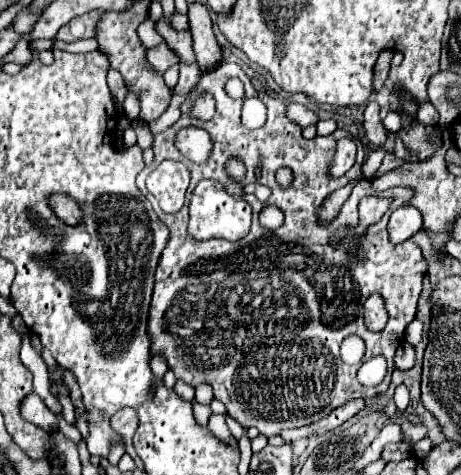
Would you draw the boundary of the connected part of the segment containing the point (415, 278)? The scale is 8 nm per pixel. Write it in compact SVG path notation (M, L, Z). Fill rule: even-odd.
M223 62L201 76L199 86L181 106L181 118L165 132L155 134L152 165L159 165L167 158L185 160L173 146L173 138L177 126L189 124L207 128L213 138L213 154L203 168L191 168L185 205L177 214L165 214L157 200L151 202L169 230L169 242L155 272L151 310L147 318L151 356L163 356L167 366L175 372L175 378L193 388L199 384L211 384L215 400L223 402L231 418L245 428L257 426L267 438L279 436L287 428L309 426L351 398L373 398L385 394L385 388L389 388L391 382L393 354L403 342L407 324L415 318L427 262L415 242L391 244L387 234L387 216L369 226L365 236L345 236L337 248L333 248L329 240L335 232L359 224L357 204L363 196L391 196L393 208L397 208L409 204L415 192L407 186L393 186L385 192L375 192L369 180L357 182L339 216L329 226L319 226L315 222L315 212L323 200L333 190L361 176L363 144L355 138L355 166L345 176L333 178L329 174L329 164L333 162L337 140L347 136L347 132L337 128L329 136L305 140L301 136L301 126L287 118L287 106L265 92L255 90L251 78L237 64ZM233 76L245 84L245 96L257 96L267 106L267 122L259 130L247 130L241 124L243 100L233 100L225 92L225 84ZM201 94L211 94L215 98L215 116L207 122L191 116L193 102ZM231 156L239 156L247 166L247 176L241 184L259 182L271 188L271 204L285 214L285 222L277 230L261 228L257 216L263 204L257 202L255 196L247 196L247 202L253 212L257 210L257 214L253 214L251 232L241 242L195 240L187 232L187 206L192 191L201 178L235 184L223 174L223 164ZM281 166L293 168L295 180L289 190L281 190L275 182L275 172ZM257 168L261 170L261 176L255 174ZM373 292L383 296L389 310L389 322L381 332L371 332L363 318L363 304ZM243 294L249 294L247 304ZM347 334L357 334L365 340L367 356L381 354L387 358L389 372L385 380L379 386L369 388L369 392L359 386L355 368L343 364L339 358L339 344Z

